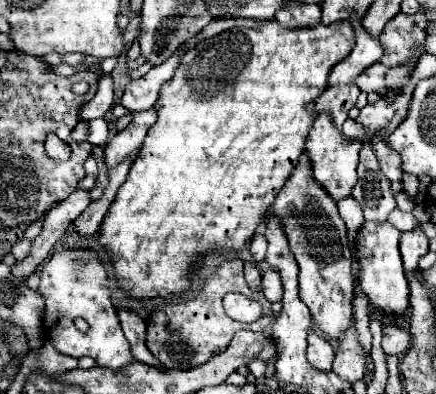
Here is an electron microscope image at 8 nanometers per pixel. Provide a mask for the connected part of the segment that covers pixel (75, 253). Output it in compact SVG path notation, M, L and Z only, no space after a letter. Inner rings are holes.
M94 248L58 250L44 260L40 280L42 282L38 290L46 296L43 328L46 330L46 338L60 354L72 358L90 356L96 360L98 366L110 368L114 372L134 362L132 348L128 346L128 340L120 328L120 320L110 298L110 278L100 250ZM78 316L88 322L90 326L88 332L80 332L74 326L72 318Z

